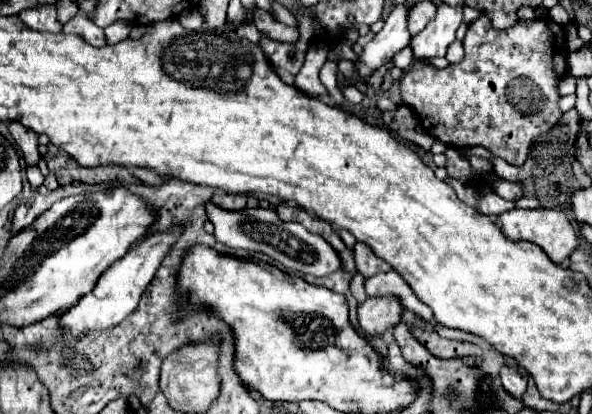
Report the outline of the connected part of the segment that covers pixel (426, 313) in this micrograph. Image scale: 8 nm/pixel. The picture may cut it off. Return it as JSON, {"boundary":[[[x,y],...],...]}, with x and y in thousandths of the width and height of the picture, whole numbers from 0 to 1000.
{"boundary":[[[654,655],[654,659],[630,664],[627,674],[617,679],[617,703],[620,703],[623,717],[667,713],[684,746],[691,746],[701,761],[708,761],[711,771],[725,775],[731,790],[742,790],[742,780],[731,771],[728,746],[701,717],[701,708],[694,703],[694,693],[688,693],[688,684],[671,664],[671,655]]]}

